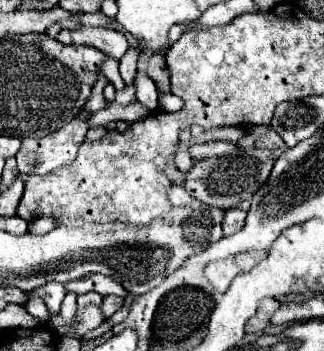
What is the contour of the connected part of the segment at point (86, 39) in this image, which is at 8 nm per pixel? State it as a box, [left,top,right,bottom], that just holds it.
[72,26,128,60]

